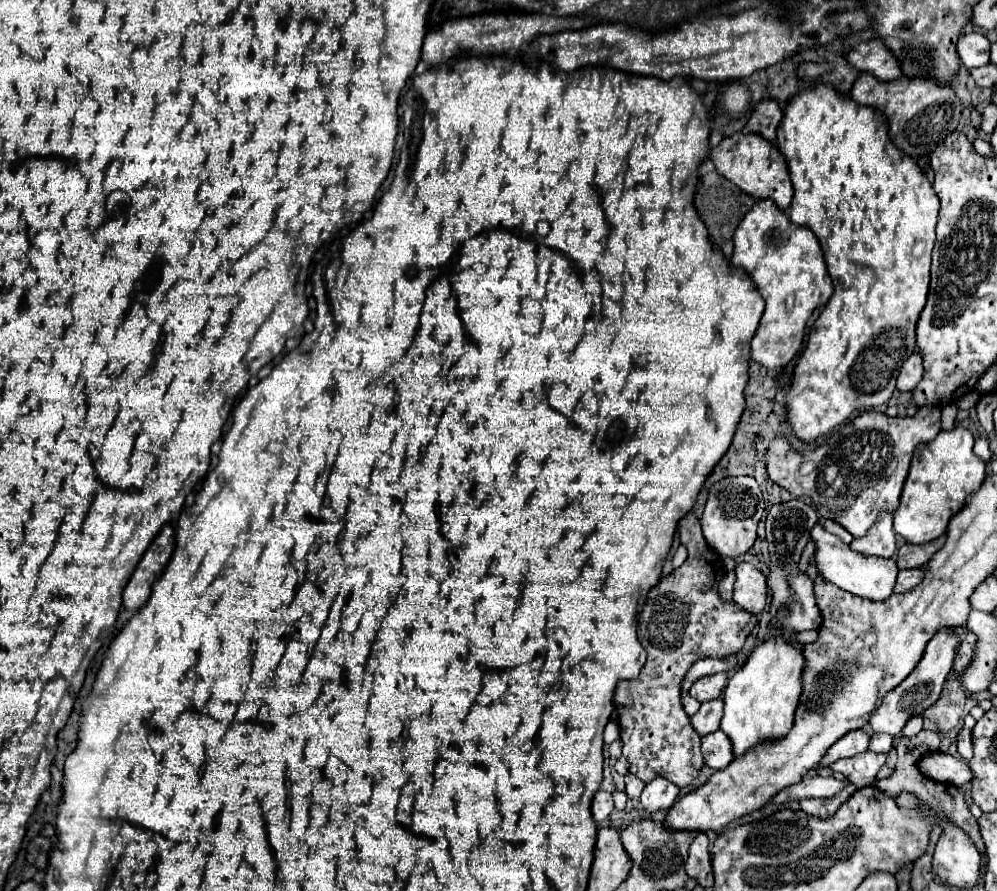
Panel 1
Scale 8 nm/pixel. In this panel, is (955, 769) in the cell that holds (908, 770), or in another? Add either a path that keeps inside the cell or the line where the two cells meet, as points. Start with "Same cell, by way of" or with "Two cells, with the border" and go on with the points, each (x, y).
Two cells, with the border (940, 751), (924, 756), (918, 762), (918, 766), (925, 775), (928, 775), (928, 778), (933, 778), (938, 782), (950, 783), (958, 787)

